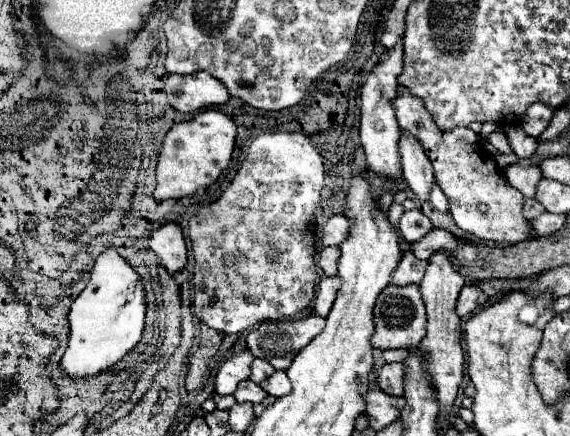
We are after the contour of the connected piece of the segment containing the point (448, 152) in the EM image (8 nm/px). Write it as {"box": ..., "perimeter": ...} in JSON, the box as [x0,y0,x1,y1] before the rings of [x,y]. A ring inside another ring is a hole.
{"box":[394,95,530,243],"perimeter":[[[398,95],[394,101],[398,123],[404,131],[414,135],[424,151],[428,153],[436,183],[446,193],[450,201],[450,213],[456,225],[480,239],[518,243],[530,237],[528,221],[520,213],[522,193],[508,185],[504,171],[498,167],[492,153],[484,149],[478,135],[468,127],[454,127],[452,131],[442,131],[436,127],[428,115],[424,101],[414,95]]]}

